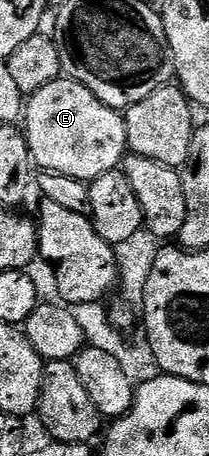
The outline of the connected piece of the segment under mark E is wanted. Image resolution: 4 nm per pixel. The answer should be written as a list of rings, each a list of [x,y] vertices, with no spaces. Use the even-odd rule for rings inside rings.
[[[59,77],[35,95],[29,96],[24,110],[24,130],[30,146],[30,155],[43,172],[55,171],[64,177],[92,181],[115,170],[127,154],[126,121],[115,108],[104,105],[82,83],[69,77]]]

